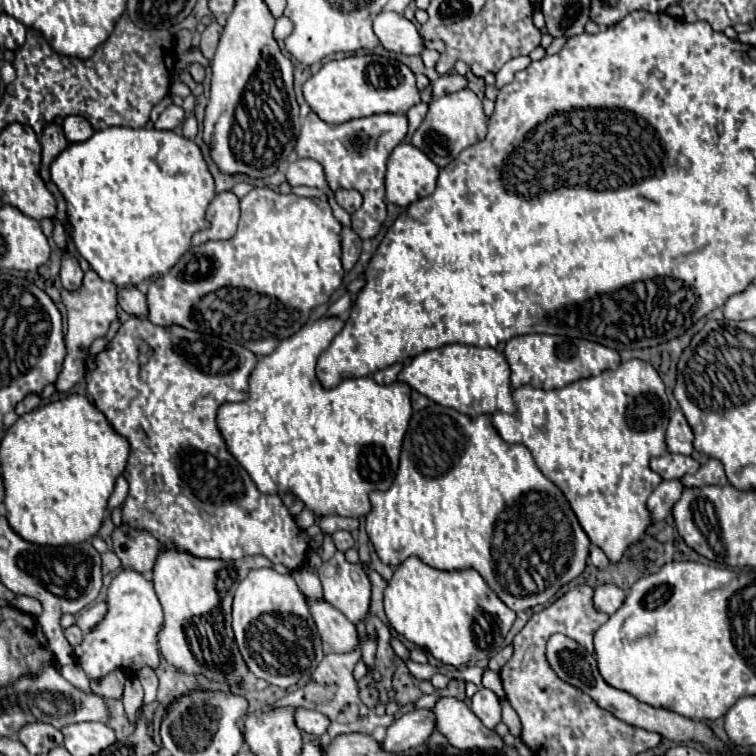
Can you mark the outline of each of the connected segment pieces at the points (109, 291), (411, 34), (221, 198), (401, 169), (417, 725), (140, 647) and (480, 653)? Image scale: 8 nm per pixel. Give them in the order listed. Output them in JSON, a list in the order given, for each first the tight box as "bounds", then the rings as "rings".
[{"bounds":[56,270,118,394],"rings":[[[88,270],[84,274],[84,286],[80,292],[66,292],[62,290],[62,298],[68,310],[68,330],[66,330],[66,358],[64,358],[64,368],[56,380],[56,390],[60,394],[66,394],[76,382],[80,382],[86,376],[86,358],[88,358],[88,348],[94,338],[104,336],[108,326],[116,320],[116,306],[118,306],[118,288],[110,282],[104,282],[98,278],[96,272]]]},{"bounds":[374,12,424,56],"rings":[[[380,12],[374,20],[374,32],[388,52],[414,56],[424,50],[416,26],[396,12]]]},{"bounds":[192,192,240,246],"rings":[[[232,192],[218,194],[206,210],[206,220],[210,222],[210,228],[196,232],[192,236],[192,246],[200,246],[210,240],[232,238],[238,226],[238,216],[240,216],[238,198]]]},{"bounds":[386,144,438,208],"rings":[[[398,144],[386,166],[386,200],[408,208],[414,200],[434,192],[438,182],[438,166],[412,144]]]},{"bounds":[382,710,434,752],"rings":[[[412,710],[386,728],[382,748],[386,752],[402,752],[420,746],[434,732],[434,714],[430,710]]]},{"bounds":[74,570,162,678],"rings":[[[120,570],[108,586],[108,612],[92,632],[84,634],[84,642],[74,648],[78,664],[84,668],[88,678],[104,678],[114,668],[126,672],[140,666],[158,666],[158,644],[156,634],[162,626],[162,606],[154,592],[154,584],[136,570]]]},{"bounds":[384,558,516,666],"rings":[[[406,558],[384,590],[384,610],[388,624],[406,640],[430,652],[436,660],[462,666],[472,660],[490,658],[492,650],[504,644],[508,630],[516,618],[486,580],[476,570],[442,572],[420,558]]]}]

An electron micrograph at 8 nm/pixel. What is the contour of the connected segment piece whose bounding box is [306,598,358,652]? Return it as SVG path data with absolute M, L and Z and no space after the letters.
M306 598L306 602L310 606L310 614L316 622L322 642L328 642L334 648L334 652L350 652L350 648L358 644L356 626L328 600Z

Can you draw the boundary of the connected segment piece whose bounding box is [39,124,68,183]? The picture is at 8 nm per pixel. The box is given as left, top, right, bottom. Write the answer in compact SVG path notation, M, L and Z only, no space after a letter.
M48 124L42 132L42 140L40 140L42 152L41 152L41 165L40 165L40 177L45 183L50 181L49 167L52 160L68 146L68 140L62 132L62 128L58 124Z

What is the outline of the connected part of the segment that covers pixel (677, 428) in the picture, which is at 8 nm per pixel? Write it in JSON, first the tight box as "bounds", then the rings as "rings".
{"bounds":[666,410,694,454],"rings":[[[674,410],[674,414],[670,416],[670,424],[666,430],[666,444],[668,444],[668,452],[678,452],[678,454],[692,454],[694,446],[694,434],[692,428],[688,424],[688,420],[684,418],[684,414],[680,410]]]}

